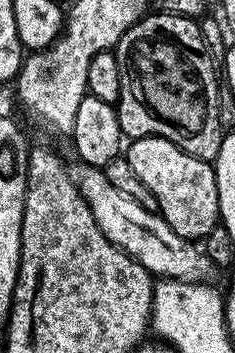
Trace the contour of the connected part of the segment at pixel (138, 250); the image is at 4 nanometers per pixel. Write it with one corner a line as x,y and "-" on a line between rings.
76,162
71,165
70,171
82,198
86,198
86,206
90,206
90,214
94,214
94,222
98,222
98,230
106,234
115,248
123,250
130,259
136,260
147,272
151,272
153,277
193,282
215,281
212,279
218,275
218,269
210,262
203,247
185,242
178,234
174,234
159,211
151,212
138,206
134,198
129,198
110,183
110,178
106,178
102,168

